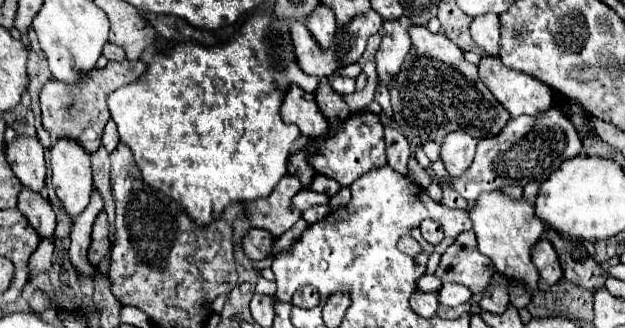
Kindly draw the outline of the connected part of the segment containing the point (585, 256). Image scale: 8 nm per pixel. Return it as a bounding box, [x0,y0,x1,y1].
[547,229,609,293]

